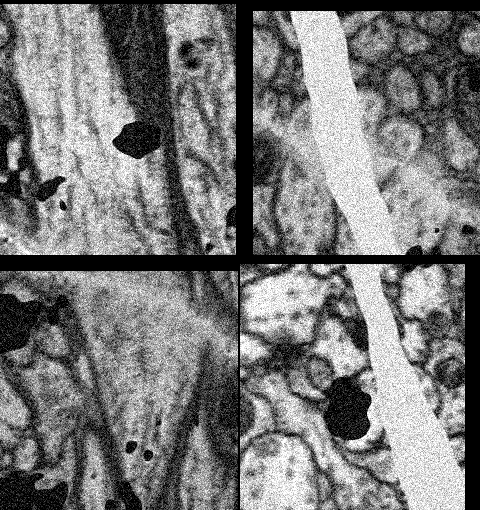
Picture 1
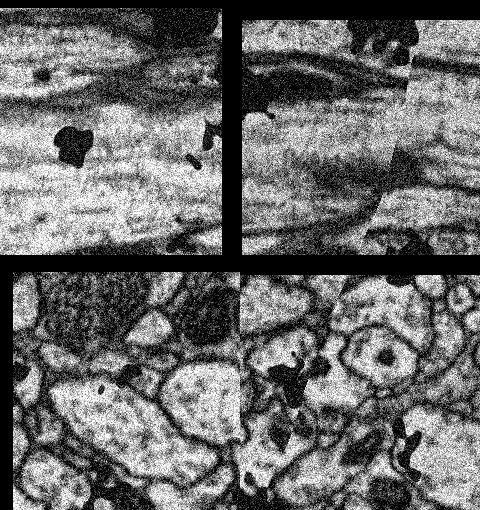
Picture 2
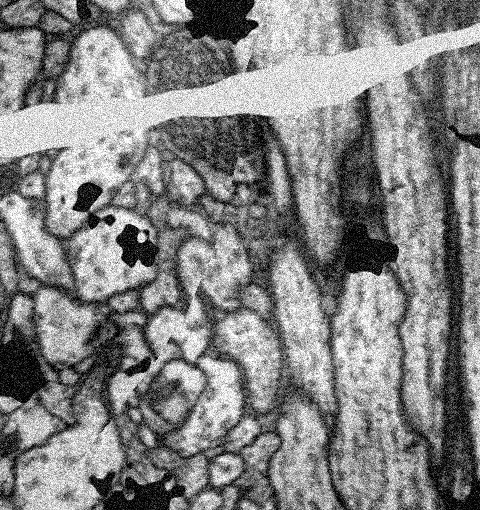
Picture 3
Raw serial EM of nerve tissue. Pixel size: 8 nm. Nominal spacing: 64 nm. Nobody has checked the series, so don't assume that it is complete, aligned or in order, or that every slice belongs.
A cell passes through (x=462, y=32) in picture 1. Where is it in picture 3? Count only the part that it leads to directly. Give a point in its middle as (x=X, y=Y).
(x=176, y=3)

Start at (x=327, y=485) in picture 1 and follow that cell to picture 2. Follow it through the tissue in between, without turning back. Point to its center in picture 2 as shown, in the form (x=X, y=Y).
(x=465, y=407)

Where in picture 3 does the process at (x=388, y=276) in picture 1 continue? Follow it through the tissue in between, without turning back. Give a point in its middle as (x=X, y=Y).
(x=125, y=302)

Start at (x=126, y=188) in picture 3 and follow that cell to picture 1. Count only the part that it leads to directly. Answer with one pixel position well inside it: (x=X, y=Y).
(x=398, y=132)

